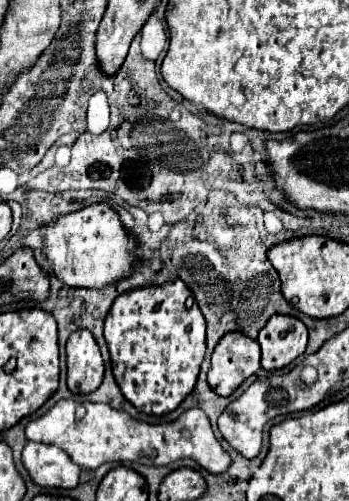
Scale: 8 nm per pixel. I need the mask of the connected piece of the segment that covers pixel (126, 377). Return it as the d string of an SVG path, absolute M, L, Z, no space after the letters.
M184 281L120 295L104 321L114 379L122 395L146 415L172 413L194 389L206 355L206 321Z

